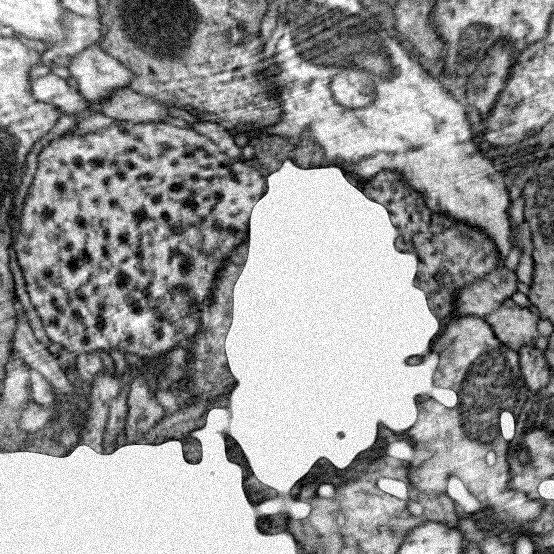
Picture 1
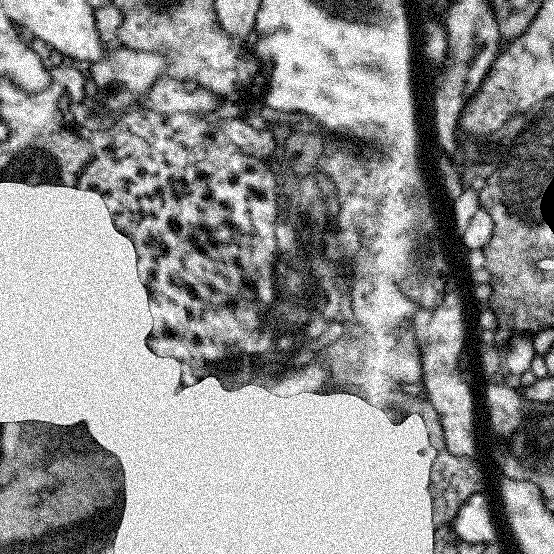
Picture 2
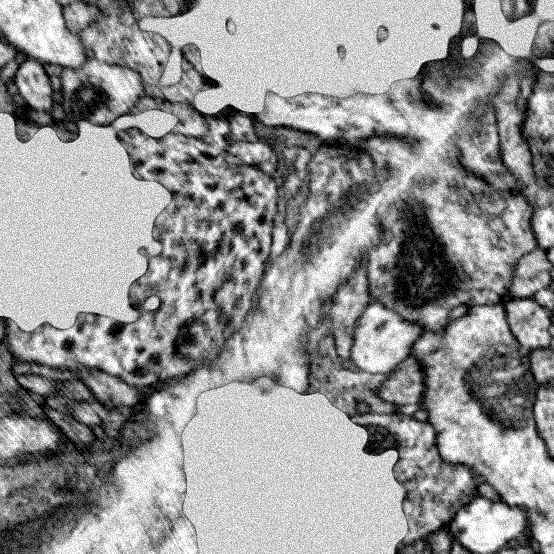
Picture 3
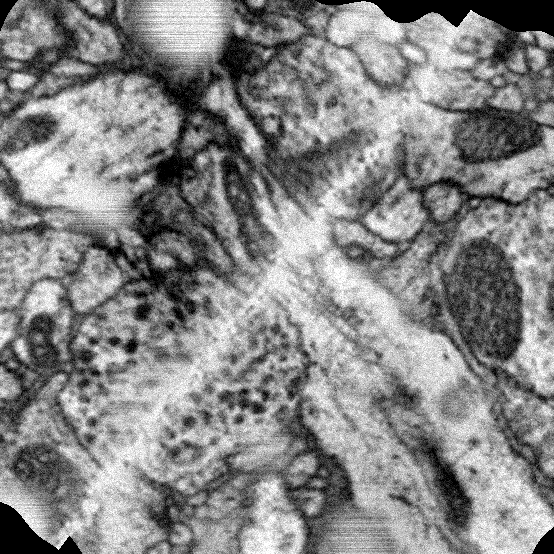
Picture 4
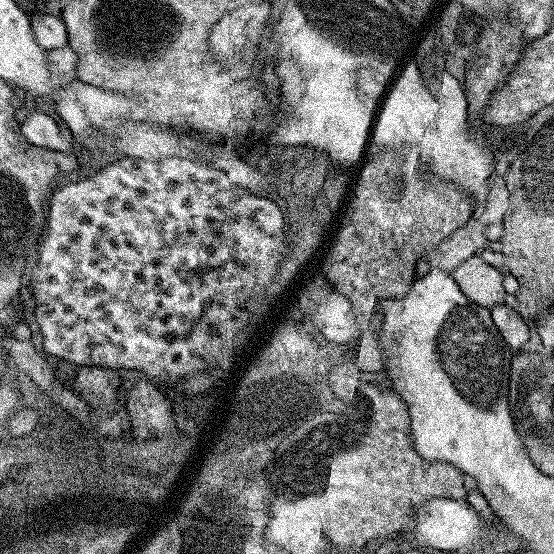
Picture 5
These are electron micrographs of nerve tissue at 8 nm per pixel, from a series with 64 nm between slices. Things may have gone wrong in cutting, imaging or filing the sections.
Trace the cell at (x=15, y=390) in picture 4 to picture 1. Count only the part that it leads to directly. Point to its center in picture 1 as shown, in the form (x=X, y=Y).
(x=54, y=90)

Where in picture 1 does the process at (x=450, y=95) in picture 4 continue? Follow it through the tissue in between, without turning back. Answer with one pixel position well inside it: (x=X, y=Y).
(x=515, y=326)

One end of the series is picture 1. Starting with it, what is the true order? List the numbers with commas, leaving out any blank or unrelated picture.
1, 5, 2, 3, 4

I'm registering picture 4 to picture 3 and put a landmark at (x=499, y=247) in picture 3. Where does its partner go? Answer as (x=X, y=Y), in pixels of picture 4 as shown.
(x=342, y=93)

